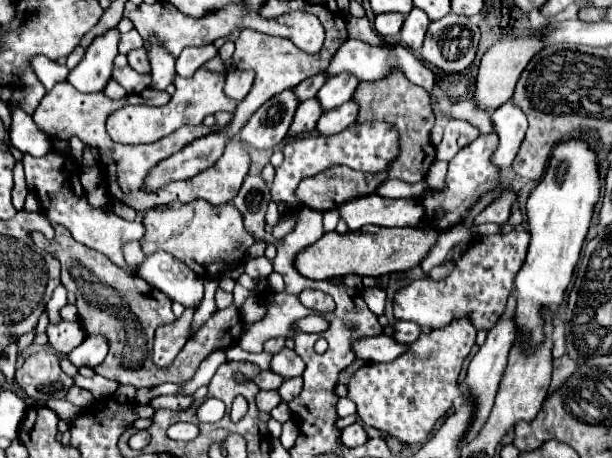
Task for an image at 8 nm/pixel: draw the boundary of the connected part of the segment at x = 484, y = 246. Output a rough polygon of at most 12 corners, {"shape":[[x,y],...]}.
{"shape":[[529,233],[477,239],[447,279],[399,289],[395,319],[423,329],[503,315]]}

